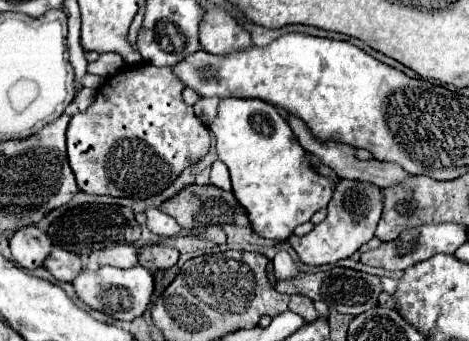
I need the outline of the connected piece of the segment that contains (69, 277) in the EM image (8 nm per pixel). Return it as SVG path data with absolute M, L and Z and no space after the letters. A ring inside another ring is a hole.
M55 246L53 252L49 254L49 260L45 260L45 268L51 272L51 276L55 280L73 282L77 272L83 270L83 264L81 264L81 258L77 254Z

